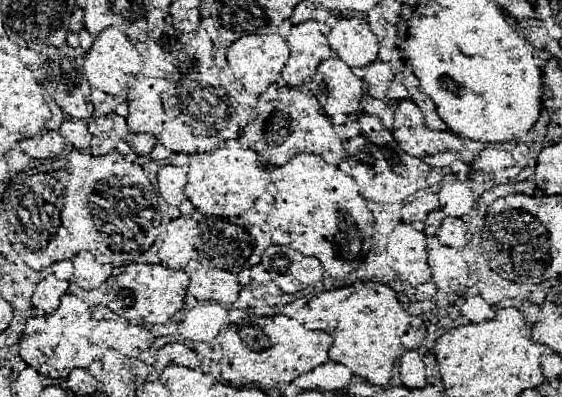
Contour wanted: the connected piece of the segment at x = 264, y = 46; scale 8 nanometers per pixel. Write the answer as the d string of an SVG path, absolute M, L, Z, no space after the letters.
M264 30L260 34L244 34L242 38L234 40L230 44L228 50L228 62L236 74L236 78L240 80L242 88L250 94L260 94L268 84L272 84L276 80L276 76L282 72L282 68L286 66L286 58L288 58L288 42L282 40L276 32L272 30Z

